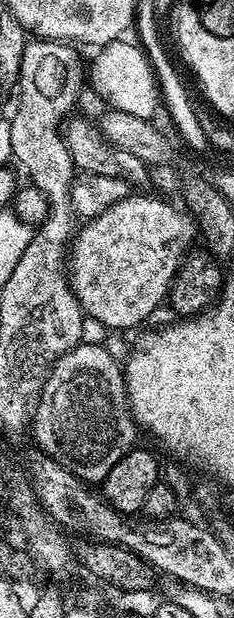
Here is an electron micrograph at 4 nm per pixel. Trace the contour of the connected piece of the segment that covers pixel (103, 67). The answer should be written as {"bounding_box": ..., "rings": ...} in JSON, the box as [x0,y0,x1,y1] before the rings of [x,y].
{"bounding_box":[91,38,161,121],"rings":[[[120,38],[102,45],[101,54],[96,56],[91,66],[91,84],[110,109],[152,121],[161,106],[160,88],[151,61],[142,47],[133,44]]]}

